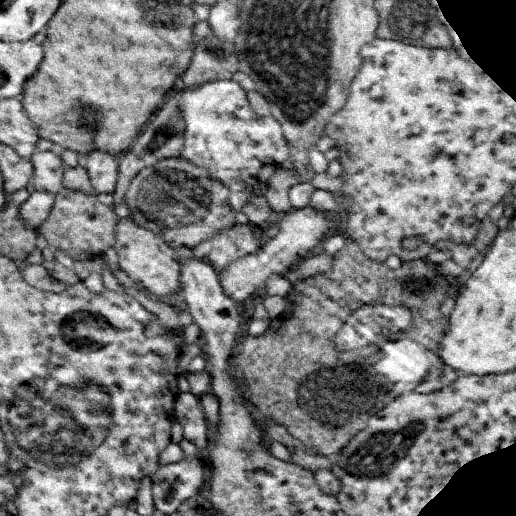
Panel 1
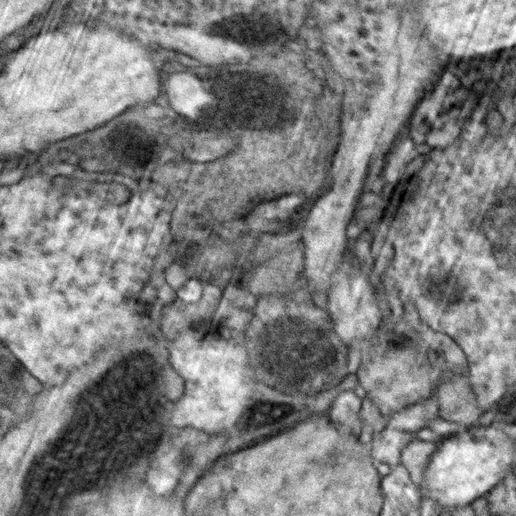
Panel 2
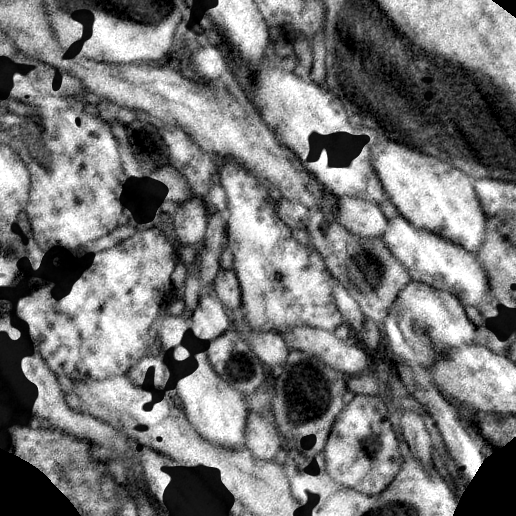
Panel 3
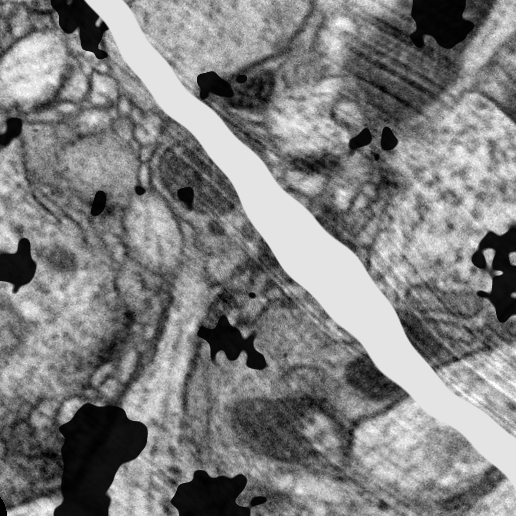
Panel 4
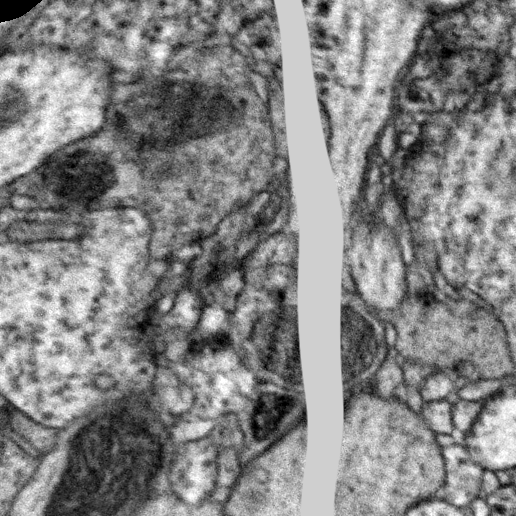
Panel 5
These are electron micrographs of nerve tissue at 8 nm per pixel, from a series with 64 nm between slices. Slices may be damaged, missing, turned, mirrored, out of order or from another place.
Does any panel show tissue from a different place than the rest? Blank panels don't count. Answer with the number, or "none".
3

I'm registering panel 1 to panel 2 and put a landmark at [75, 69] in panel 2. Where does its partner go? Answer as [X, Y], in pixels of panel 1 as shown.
[513, 323]

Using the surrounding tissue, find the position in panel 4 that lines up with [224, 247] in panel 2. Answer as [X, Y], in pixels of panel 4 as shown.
[277, 280]

